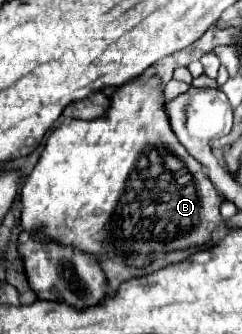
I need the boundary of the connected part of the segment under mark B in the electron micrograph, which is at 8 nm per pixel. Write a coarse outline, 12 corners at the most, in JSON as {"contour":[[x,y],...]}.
{"contour":[[160,79],[58,125],[20,225],[96,259],[200,249],[224,195]]}

